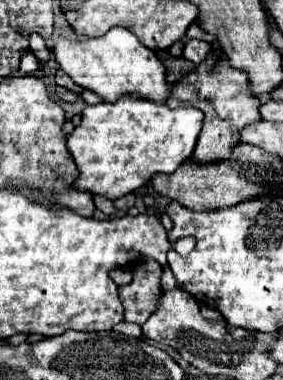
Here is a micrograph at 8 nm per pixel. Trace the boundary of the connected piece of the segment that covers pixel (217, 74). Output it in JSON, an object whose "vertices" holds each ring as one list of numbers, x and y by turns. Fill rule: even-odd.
{"vertices":[[214,48,198,66,196,70,184,74,176,84,172,84,168,94,168,104,178,106,178,102,186,102,198,106,204,112,204,126,196,142,196,150,192,158,196,162,218,162,230,158,232,146,237,146,239,134,248,124,260,122,260,98,250,92,250,80,244,70,232,68,230,60,222,54,220,48]]}

